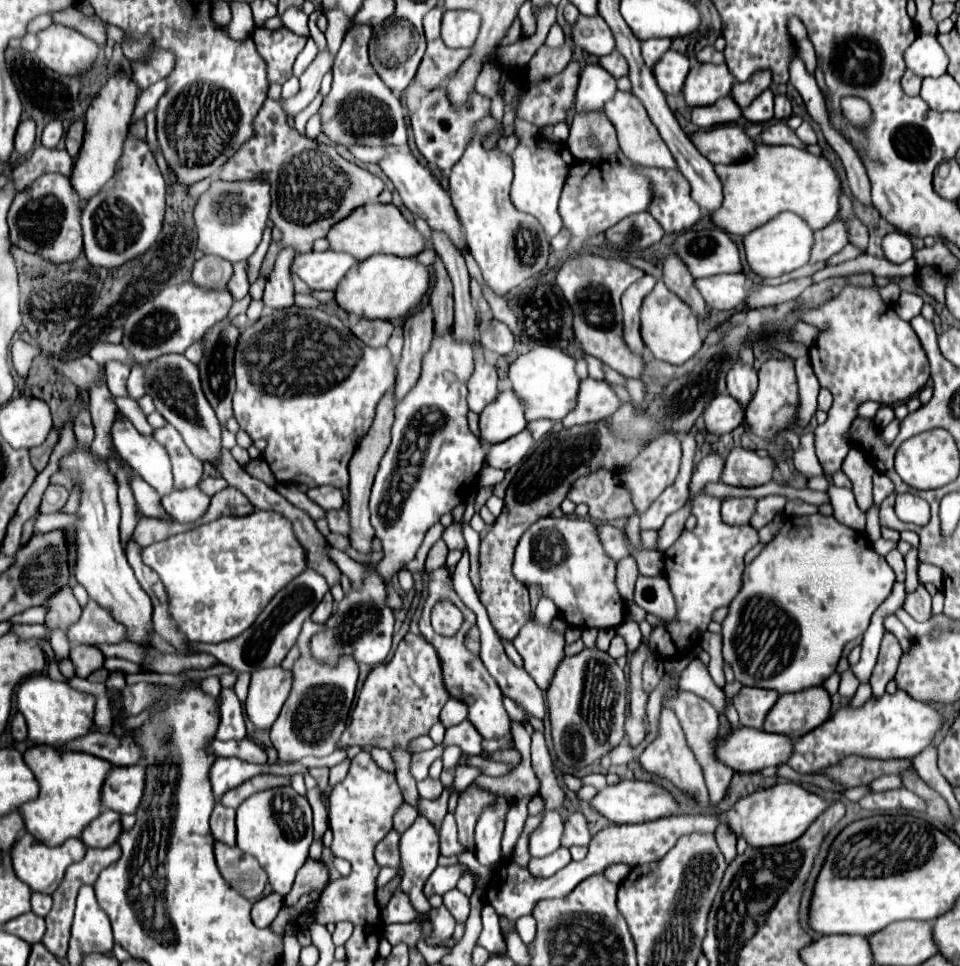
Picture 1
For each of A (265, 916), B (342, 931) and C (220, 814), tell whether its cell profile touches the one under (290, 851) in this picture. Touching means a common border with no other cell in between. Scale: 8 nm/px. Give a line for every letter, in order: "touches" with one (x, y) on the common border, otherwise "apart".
A: touches (277, 893)
B: apart
C: touches (235, 826)

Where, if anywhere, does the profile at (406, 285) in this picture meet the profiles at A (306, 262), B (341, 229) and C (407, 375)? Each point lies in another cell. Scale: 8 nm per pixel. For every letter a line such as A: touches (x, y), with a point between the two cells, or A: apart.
A: touches (345, 275)
B: touches (387, 253)
C: touches (414, 310)

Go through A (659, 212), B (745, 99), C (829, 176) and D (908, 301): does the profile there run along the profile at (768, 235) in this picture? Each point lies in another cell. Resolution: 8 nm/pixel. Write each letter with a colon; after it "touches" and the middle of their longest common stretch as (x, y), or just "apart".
A: apart
B: apart
C: touches (777, 215)
D: apart

